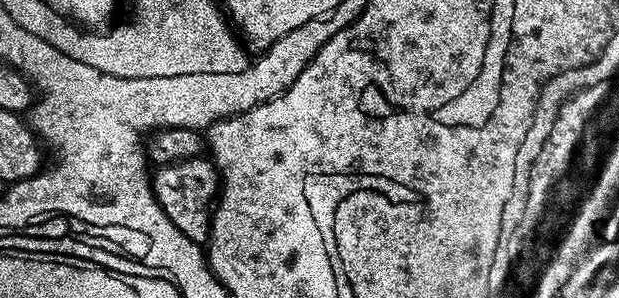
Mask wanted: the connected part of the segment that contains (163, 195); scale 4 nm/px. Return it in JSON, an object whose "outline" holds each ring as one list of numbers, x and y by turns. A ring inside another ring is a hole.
{"outline":[[200,157,160,166,154,172,151,187,169,221,173,221,173,225,177,225,177,229,181,229,189,241,206,244,211,237,211,217,221,190,221,176,214,162,210,158]]}

